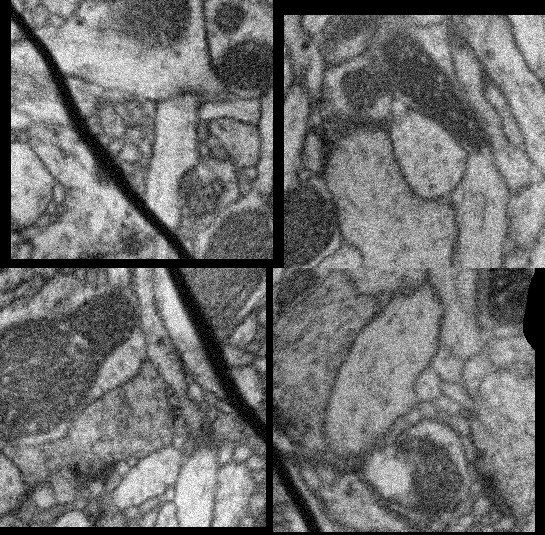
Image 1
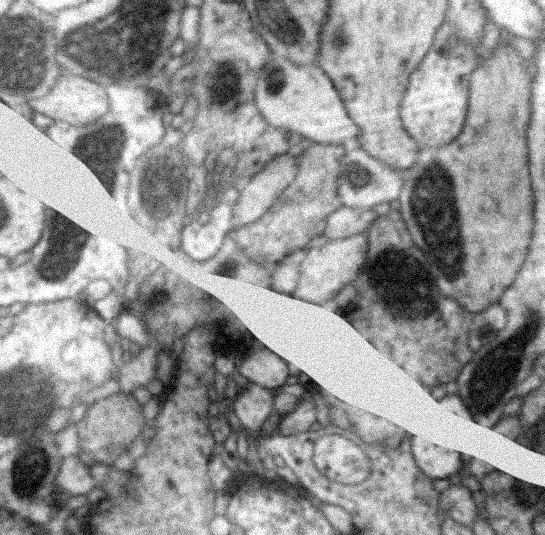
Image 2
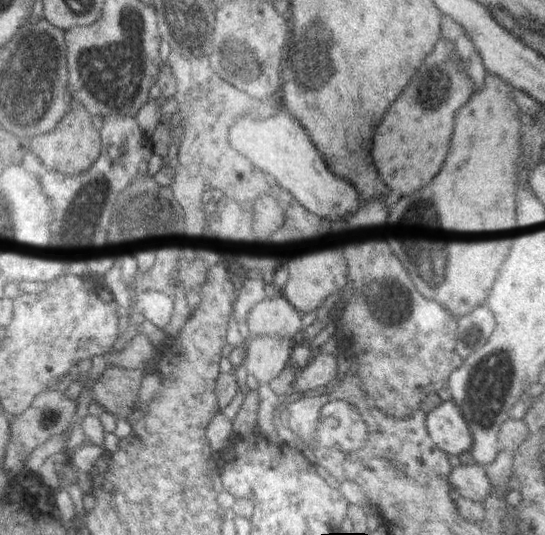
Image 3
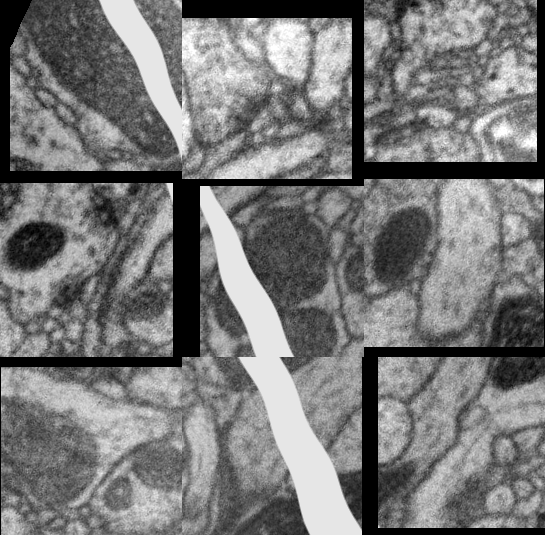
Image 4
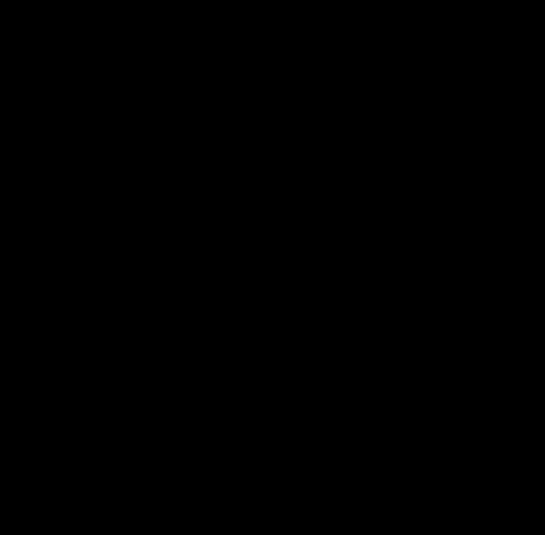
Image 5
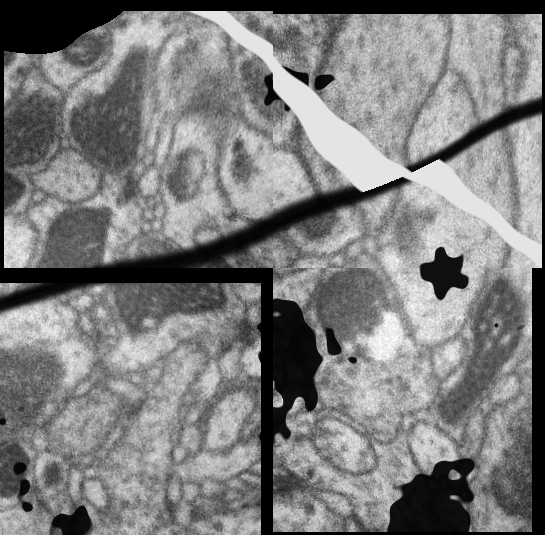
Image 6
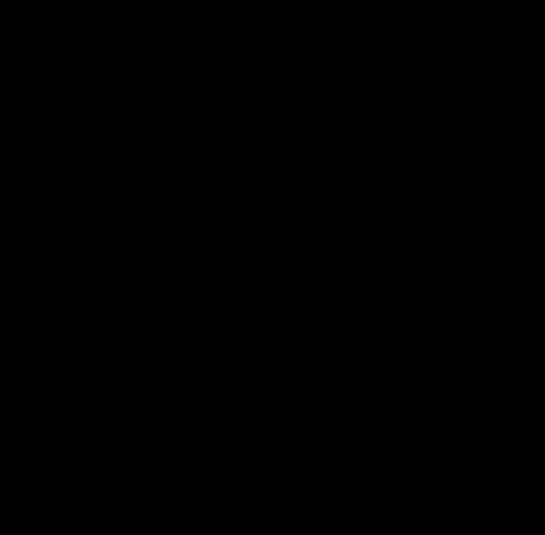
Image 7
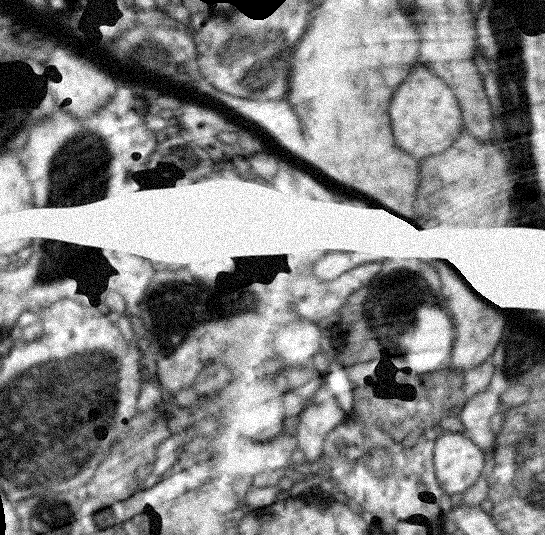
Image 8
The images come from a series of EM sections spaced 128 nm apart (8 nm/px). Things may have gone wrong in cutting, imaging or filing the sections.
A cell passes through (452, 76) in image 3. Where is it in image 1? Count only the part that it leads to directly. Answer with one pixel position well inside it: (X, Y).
(434, 164)

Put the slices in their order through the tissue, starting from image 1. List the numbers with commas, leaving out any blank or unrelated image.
1, 4, 8, 6, 2, 3

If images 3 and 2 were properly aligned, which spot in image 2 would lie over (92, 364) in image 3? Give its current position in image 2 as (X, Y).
(79, 394)

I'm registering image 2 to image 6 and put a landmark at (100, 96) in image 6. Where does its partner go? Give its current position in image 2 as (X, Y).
(99, 23)

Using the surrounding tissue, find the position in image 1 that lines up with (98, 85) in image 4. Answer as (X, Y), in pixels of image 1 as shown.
(35, 338)

